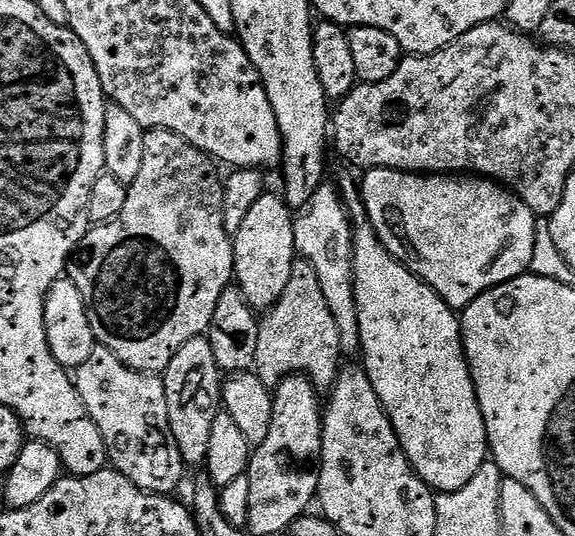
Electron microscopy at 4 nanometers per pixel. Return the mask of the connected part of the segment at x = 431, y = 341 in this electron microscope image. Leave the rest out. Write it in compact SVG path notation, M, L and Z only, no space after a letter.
M361 220L361 223L358 221L353 226L353 244L354 296L358 308L359 330L361 332L360 353L363 357L365 356L365 359L363 359L365 371L379 396L381 406L385 409L385 415L391 420L393 431L397 434L397 439L407 456L407 460L413 465L413 471L424 480L430 490L450 494L459 488L463 488L463 484L469 483L471 476L475 476L475 472L479 472L479 468L483 468L489 454L489 441L487 440L487 428L483 420L483 412L479 408L475 384L469 371L469 359L465 356L465 346L461 343L460 317L422 278L412 274L398 258L391 256L391 252L387 252L387 248L377 239L373 225L368 220Z

